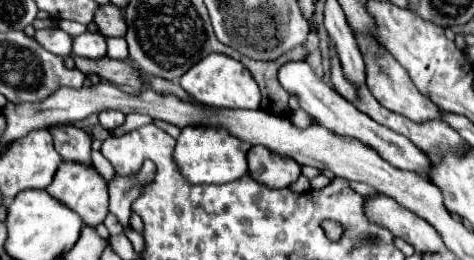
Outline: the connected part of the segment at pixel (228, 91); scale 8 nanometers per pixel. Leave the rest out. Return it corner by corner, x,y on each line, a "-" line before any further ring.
209,54
205,60
197,62
185,76
181,76
181,88
199,104
221,106
221,108
247,108
257,110
261,102
261,92
251,72
237,60
225,54

